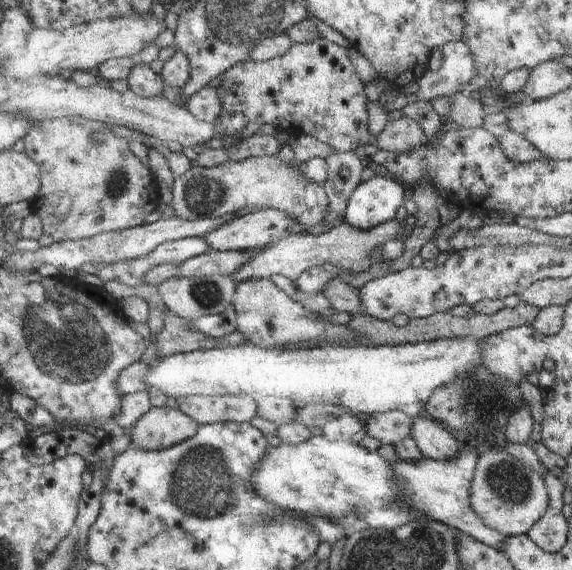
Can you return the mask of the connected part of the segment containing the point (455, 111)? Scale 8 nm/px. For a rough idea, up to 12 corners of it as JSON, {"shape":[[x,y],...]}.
{"shape":[[448,96],[447,118],[458,129],[482,126],[485,114],[476,99]]}

